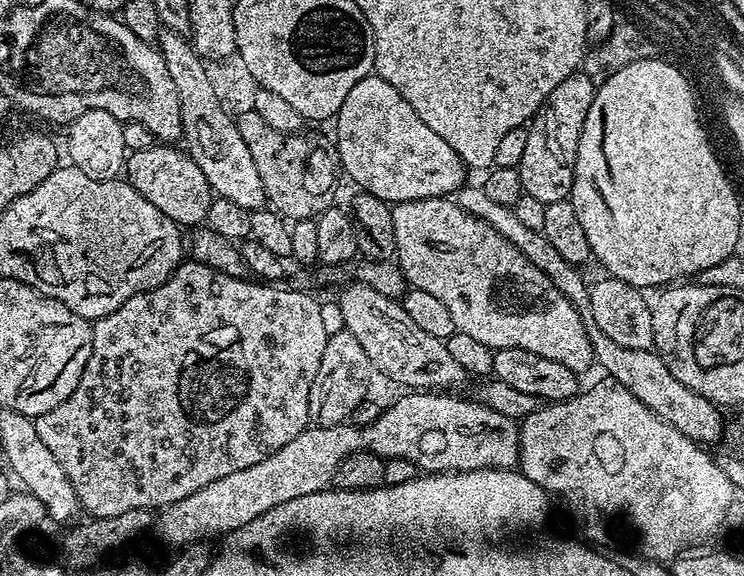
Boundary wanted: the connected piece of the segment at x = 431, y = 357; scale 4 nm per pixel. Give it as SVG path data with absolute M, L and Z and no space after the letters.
M348 282L339 289L338 303L345 329L358 338L373 369L408 390L448 390L468 380L446 348L444 341L431 337L406 313L403 303L359 282Z

